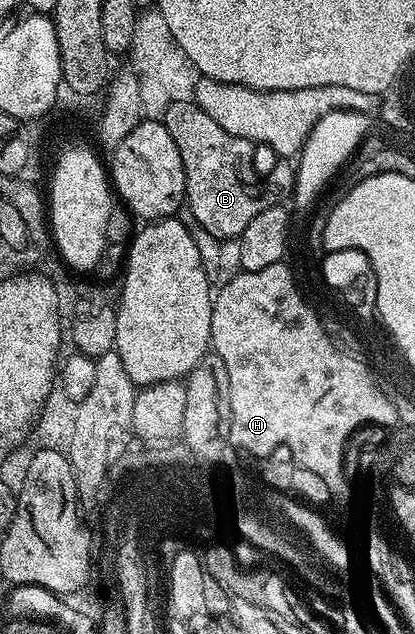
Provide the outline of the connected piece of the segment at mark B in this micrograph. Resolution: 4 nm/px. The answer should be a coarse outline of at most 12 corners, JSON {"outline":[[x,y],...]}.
{"outline":[[193,100],[163,123],[183,158],[192,223],[220,240],[290,195],[295,172],[262,178],[255,145]]}

